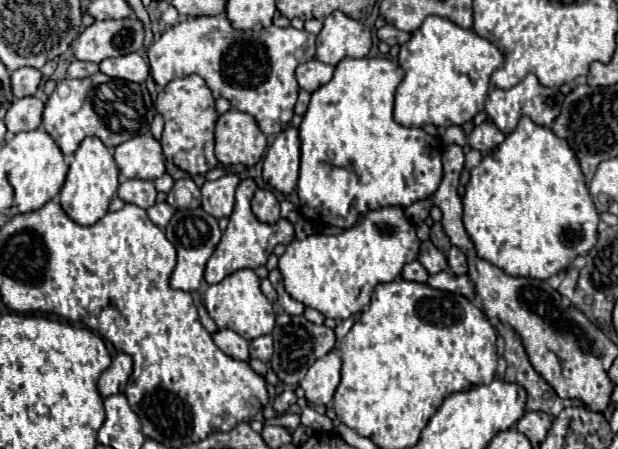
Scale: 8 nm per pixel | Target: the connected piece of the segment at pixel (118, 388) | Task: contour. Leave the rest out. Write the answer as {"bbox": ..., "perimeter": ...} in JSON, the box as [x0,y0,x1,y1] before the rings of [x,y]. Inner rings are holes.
{"bbox":[97,353,133,397],"perimeter":[[[119,353],[111,367],[107,371],[101,373],[99,377],[99,383],[97,383],[97,389],[101,393],[101,397],[109,397],[109,395],[115,395],[115,393],[123,393],[125,391],[125,385],[129,381],[129,375],[133,371],[133,361],[129,355],[125,353]]]}

